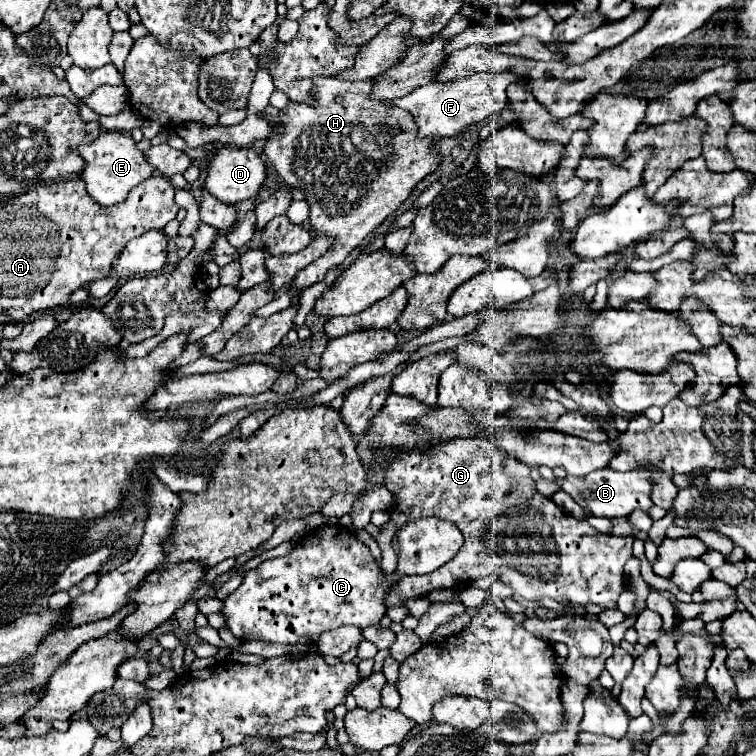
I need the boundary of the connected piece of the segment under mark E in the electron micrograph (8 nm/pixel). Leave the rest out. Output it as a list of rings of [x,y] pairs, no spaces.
[[[103,131],[93,143],[81,145],[79,155],[85,161],[85,167],[81,171],[81,179],[85,181],[87,193],[99,203],[99,205],[117,205],[121,203],[127,193],[149,179],[153,175],[153,167],[147,163],[141,151],[137,151],[135,141],[131,139],[129,133],[119,133],[119,131]]]

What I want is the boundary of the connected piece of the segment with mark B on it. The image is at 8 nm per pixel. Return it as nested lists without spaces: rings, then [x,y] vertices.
[[[541,466],[539,471],[544,479],[557,483],[579,505],[589,507],[591,513],[599,515],[599,517],[627,517],[635,509],[649,511],[649,507],[653,505],[653,501],[649,497],[652,489],[650,481],[651,471],[647,469],[632,470],[623,473],[606,467],[593,471],[585,477],[567,475],[562,479],[554,477],[553,470],[547,466]]]

